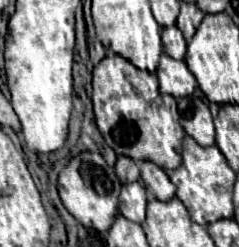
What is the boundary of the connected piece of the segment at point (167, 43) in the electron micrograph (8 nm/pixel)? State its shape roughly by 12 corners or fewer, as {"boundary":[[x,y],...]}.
{"boundary":[[176,26],[162,30],[164,52],[176,60],[186,56],[186,40]]}

